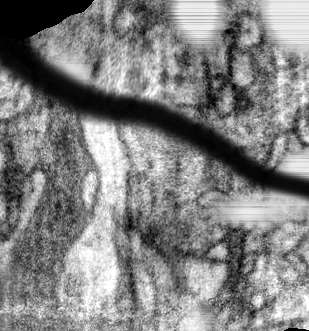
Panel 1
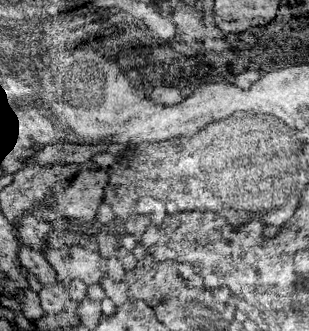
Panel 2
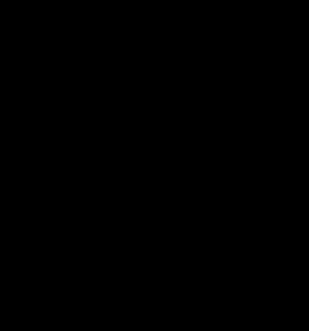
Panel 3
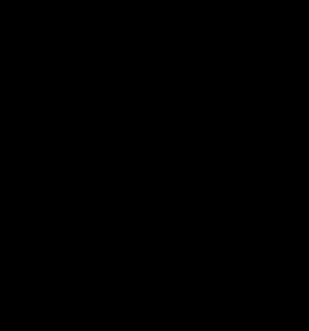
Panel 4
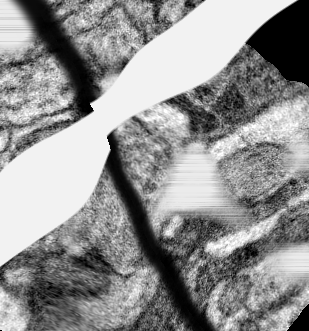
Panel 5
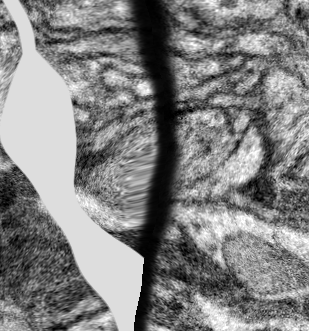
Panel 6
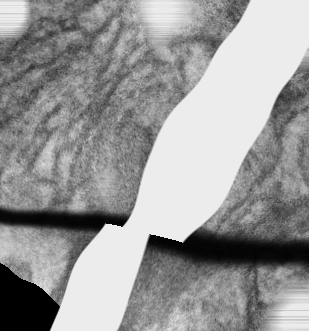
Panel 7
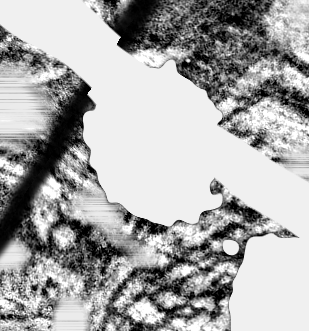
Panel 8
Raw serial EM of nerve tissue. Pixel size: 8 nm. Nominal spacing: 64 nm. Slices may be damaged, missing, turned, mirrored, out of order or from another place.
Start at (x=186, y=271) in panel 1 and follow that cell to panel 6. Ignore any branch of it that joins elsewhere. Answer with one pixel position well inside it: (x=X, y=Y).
(x=242, y=166)

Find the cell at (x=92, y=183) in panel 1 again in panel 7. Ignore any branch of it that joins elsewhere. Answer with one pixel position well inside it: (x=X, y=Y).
(x=259, y=208)

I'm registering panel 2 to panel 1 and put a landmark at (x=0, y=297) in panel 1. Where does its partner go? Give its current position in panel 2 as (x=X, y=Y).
(x=70, y=7)

